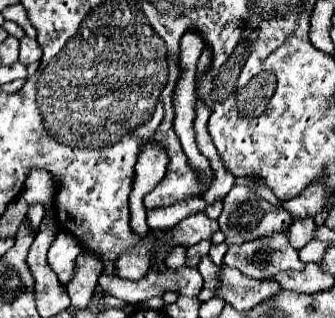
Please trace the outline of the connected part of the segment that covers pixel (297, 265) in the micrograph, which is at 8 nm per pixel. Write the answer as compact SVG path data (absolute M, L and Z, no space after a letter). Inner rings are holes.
M287 233L283 235L273 235L271 239L259 239L259 241L249 241L249 243L243 243L243 245L231 245L229 247L226 243L221 243L211 247L209 249L209 259L215 261L215 265L221 266L222 263L229 265L229 267L235 267L239 269L243 275L247 277L253 277L253 279L267 279L279 271L287 271L287 269L303 269L305 263L299 259L297 251L287 243ZM227 252L227 255L225 255ZM257 269L257 271L255 271Z

